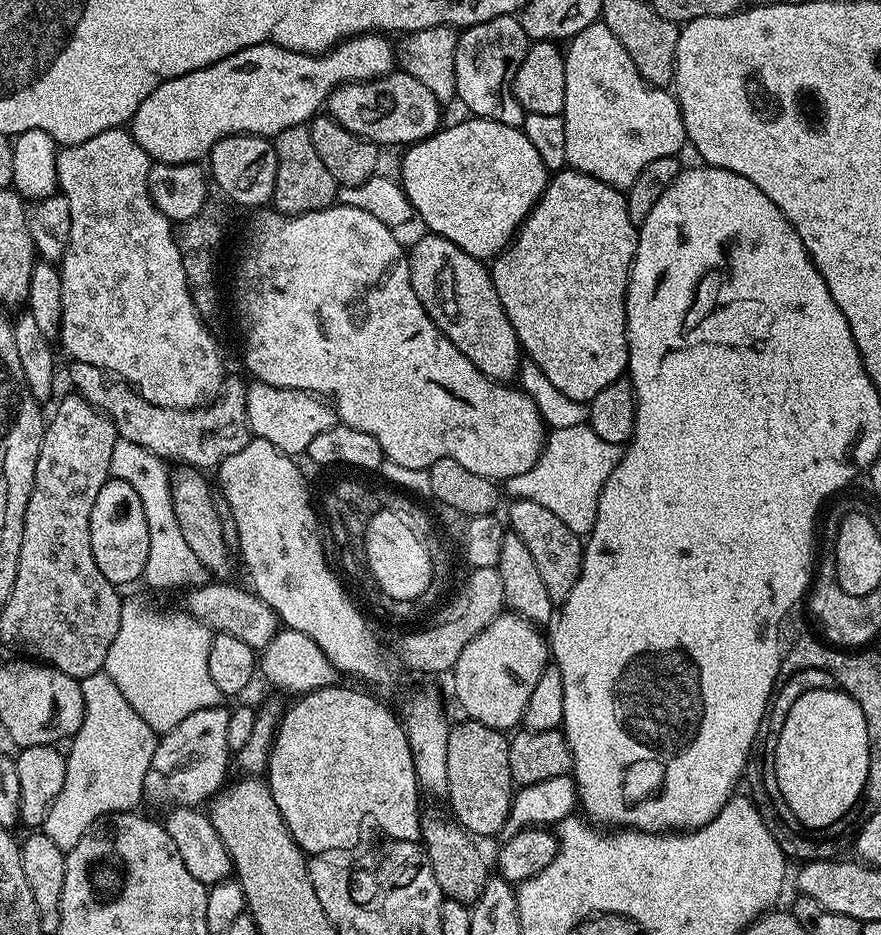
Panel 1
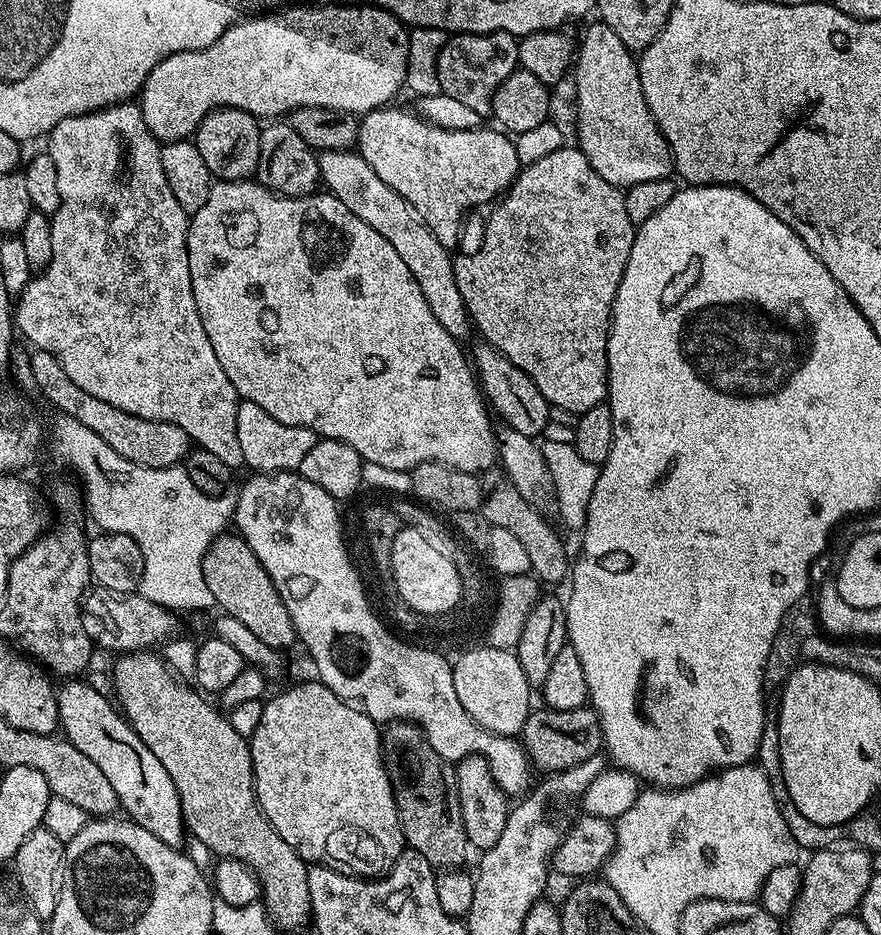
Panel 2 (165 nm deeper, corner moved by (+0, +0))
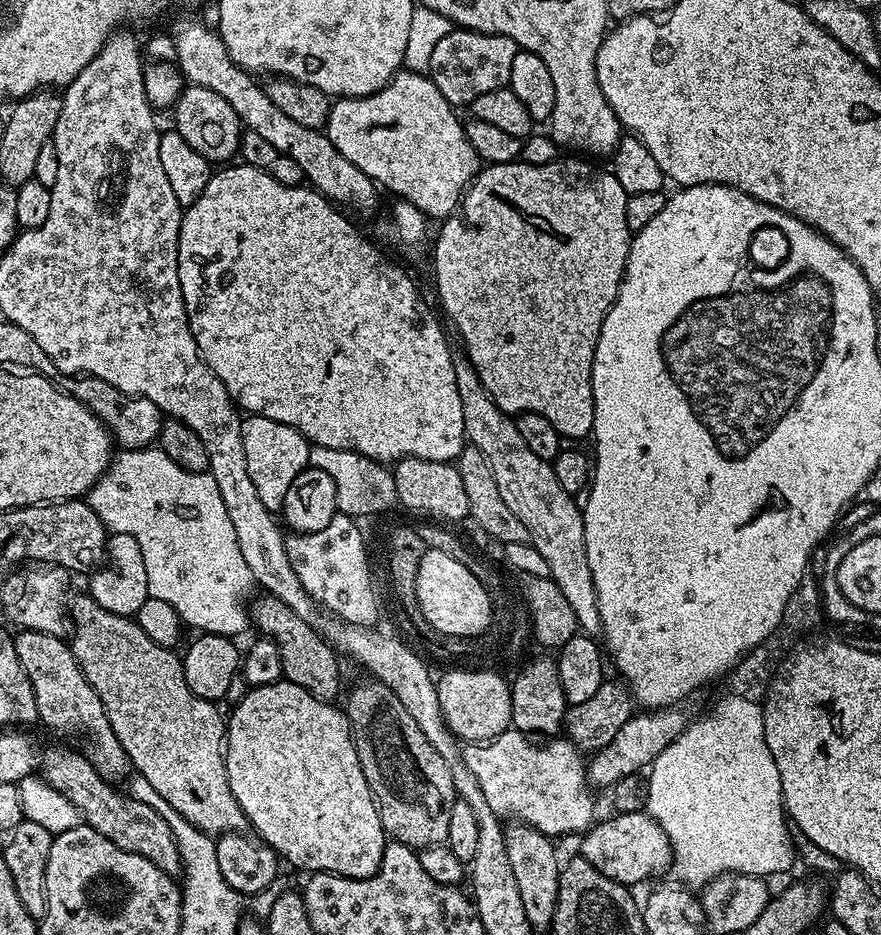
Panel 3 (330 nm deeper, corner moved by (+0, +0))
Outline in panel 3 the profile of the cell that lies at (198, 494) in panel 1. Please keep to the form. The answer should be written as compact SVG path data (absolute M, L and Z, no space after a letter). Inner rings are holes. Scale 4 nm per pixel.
M267 594L253 599L250 604L250 620L261 637L272 640L280 648L282 658L283 679L294 682L294 686L302 686L310 694L320 700L335 701L340 692L340 664L338 653L323 636L320 636L286 602L278 602L278 598Z

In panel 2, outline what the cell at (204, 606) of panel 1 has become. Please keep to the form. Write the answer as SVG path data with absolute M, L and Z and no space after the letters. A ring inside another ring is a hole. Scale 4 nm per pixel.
M96 586L85 596L82 612L86 617L89 636L94 638L99 647L101 644L102 647L116 652L115 654L152 650L157 647L156 643L159 645L167 642L177 635L177 613L163 604L150 602L150 598L139 594L111 592Z

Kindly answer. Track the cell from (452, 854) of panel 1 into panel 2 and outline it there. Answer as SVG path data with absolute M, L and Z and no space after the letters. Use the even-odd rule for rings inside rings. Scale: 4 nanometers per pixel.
M406 720L389 723L382 732L384 768L392 783L405 845L422 854L433 869L460 868L470 853L456 785L456 770L430 746L417 724Z

